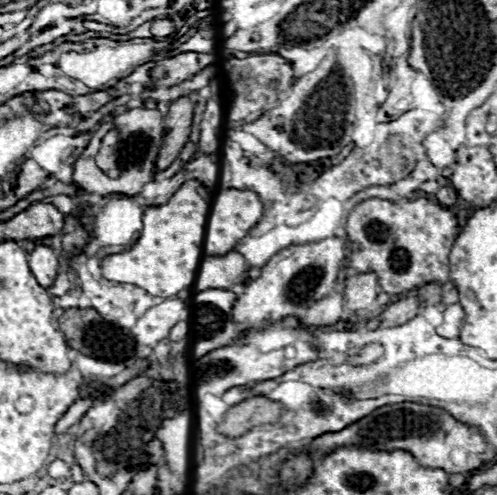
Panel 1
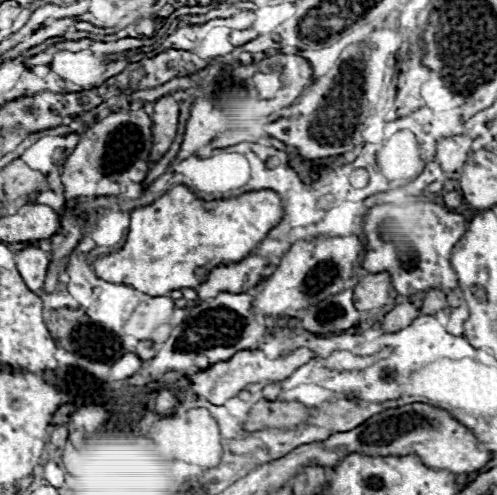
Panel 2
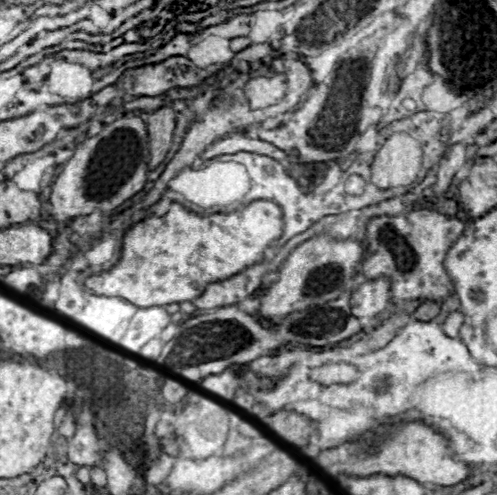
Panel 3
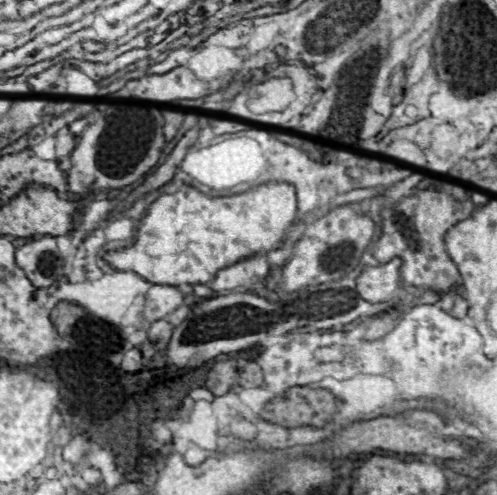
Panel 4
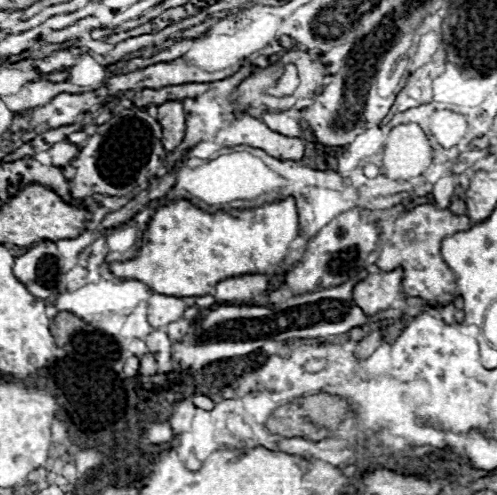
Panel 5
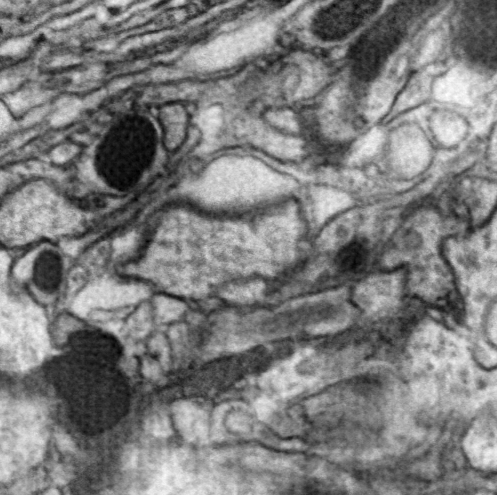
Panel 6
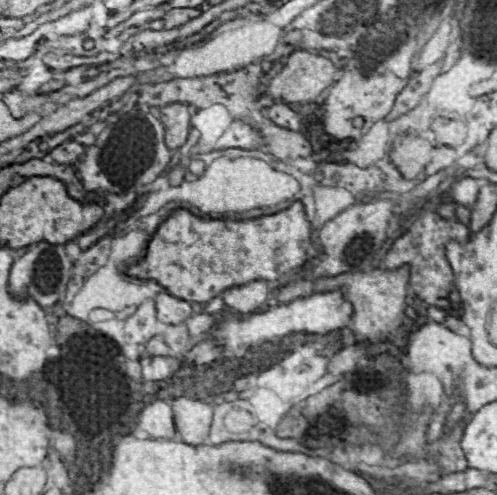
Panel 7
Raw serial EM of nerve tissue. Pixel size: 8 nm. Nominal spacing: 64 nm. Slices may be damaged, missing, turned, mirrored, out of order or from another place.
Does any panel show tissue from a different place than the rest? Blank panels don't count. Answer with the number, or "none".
none

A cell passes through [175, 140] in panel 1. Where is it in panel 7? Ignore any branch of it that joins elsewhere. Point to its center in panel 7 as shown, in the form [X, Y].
[176, 117]

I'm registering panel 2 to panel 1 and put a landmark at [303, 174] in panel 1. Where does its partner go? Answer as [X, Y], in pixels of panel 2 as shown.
[315, 175]

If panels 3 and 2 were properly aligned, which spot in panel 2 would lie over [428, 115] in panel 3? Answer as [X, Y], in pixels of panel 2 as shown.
[431, 110]

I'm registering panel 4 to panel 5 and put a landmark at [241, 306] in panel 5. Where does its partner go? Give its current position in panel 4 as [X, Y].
[243, 297]

